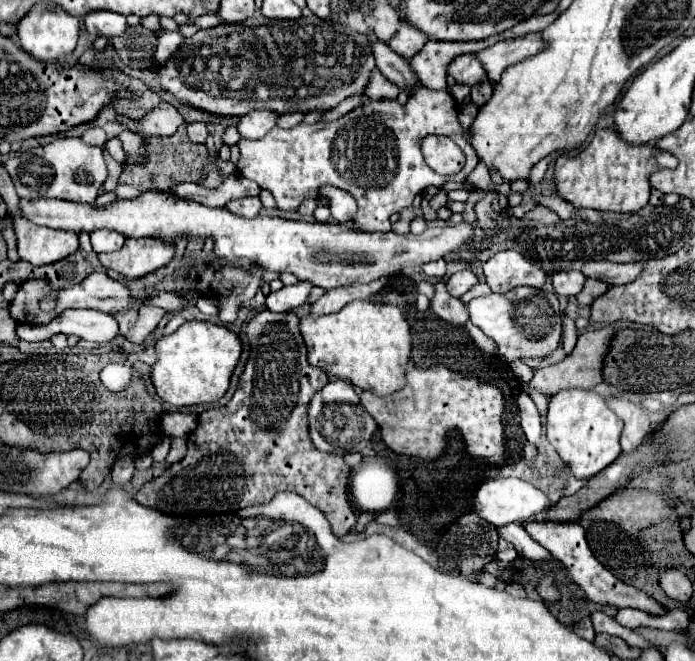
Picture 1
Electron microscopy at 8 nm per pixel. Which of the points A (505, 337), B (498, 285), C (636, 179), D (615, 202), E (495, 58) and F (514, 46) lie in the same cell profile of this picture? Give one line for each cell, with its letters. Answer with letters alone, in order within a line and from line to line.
A
B
C D
E F

